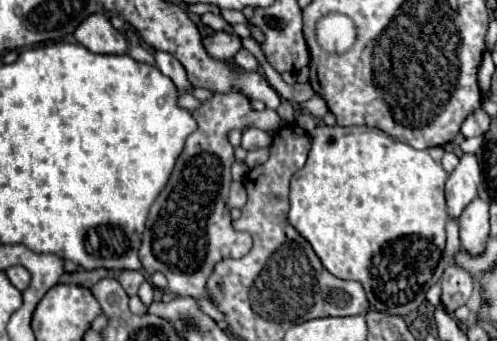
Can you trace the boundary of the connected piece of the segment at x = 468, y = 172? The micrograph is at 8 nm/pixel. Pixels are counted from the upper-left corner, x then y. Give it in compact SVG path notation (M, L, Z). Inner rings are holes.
M463 155L445 183L445 201L449 219L459 219L461 211L477 197L481 169L475 155Z

